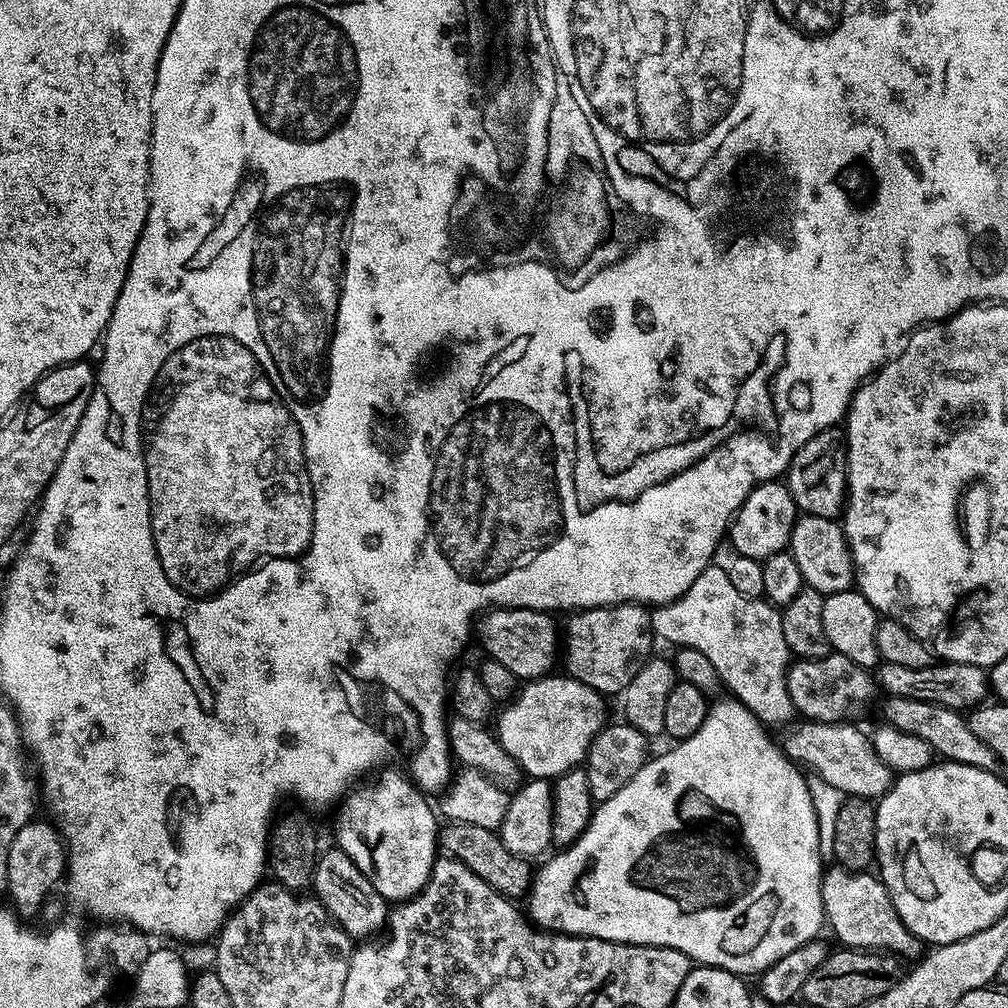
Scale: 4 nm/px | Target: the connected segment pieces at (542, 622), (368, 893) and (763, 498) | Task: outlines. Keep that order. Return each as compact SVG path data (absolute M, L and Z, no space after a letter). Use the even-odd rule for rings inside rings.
M493 607L475 621L474 636L480 639L487 655L506 666L517 681L539 680L557 667L558 653L562 648L562 636L558 624L551 620L547 611L538 608Z
M332 846L329 852L321 851L317 856L311 887L314 889L315 899L324 905L336 925L348 936L372 938L387 925L389 901L384 900L378 890L374 890L366 874L362 874L362 870L358 870L358 866L354 866L354 862L350 862L350 858L338 846Z
M779 479L766 480L750 490L728 526L726 540L732 543L731 551L735 555L763 562L770 554L778 554L788 548L788 539L797 519L798 509L794 498L790 498L787 483Z

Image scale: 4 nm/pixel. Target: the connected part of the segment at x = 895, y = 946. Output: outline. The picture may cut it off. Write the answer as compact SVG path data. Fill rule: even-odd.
M832 866L821 875L820 893L827 927L832 927L844 948L879 950L897 958L914 955L922 948L922 941L898 918L883 880L870 873Z

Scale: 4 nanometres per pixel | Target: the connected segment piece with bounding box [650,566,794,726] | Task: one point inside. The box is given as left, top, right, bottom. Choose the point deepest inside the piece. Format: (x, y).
(742, 637)

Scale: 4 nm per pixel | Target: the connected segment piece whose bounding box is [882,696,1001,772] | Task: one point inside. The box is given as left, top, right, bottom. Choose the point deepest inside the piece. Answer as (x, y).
(947, 731)

